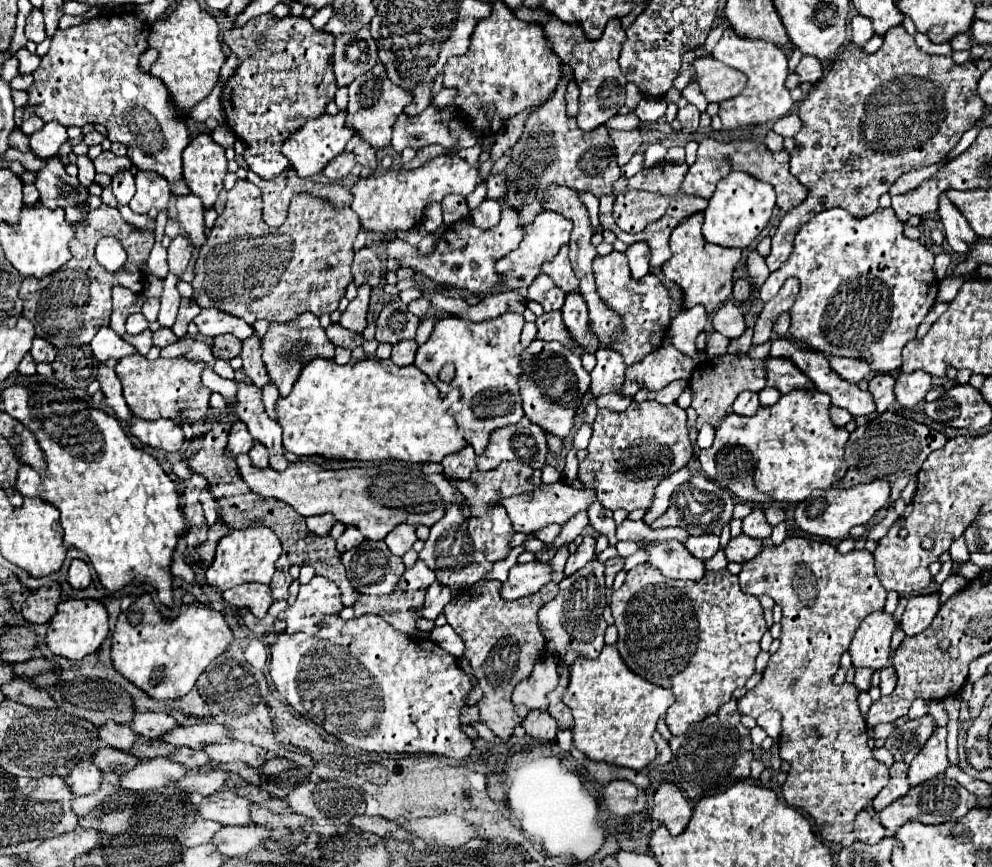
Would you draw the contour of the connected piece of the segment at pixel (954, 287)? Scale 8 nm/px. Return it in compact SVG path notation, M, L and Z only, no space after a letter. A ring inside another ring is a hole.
M969 274L969 276L961 276L961 278L955 278L955 276L947 276L939 282L939 292L937 292L937 302L951 302L957 294L957 290L961 288L963 280L969 280L971 276L975 274Z

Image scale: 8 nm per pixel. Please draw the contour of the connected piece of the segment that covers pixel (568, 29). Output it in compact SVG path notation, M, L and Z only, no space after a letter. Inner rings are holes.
M555 16L545 24L545 36L549 36L553 52L561 58L563 64L569 64L575 74L575 82L581 90L579 96L579 114L577 124L581 130L595 130L599 124L605 124L609 118L617 114L617 110L625 104L625 76L619 68L619 54L623 42L627 40L625 30L617 18L609 20L599 40L589 40L581 28L581 24L565 24Z

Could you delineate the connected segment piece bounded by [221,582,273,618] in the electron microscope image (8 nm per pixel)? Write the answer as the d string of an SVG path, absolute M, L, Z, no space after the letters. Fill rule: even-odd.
M253 582L241 584L233 590L225 590L225 592L221 592L221 596L231 606L249 608L257 618L263 618L265 612L269 610L269 606L273 604L273 600L269 596L269 586L253 584Z

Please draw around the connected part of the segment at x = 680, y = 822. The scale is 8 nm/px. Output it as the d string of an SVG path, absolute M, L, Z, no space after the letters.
M659 784L653 798L651 818L665 824L667 830L677 836L687 826L693 812L691 800L681 792L677 784Z

